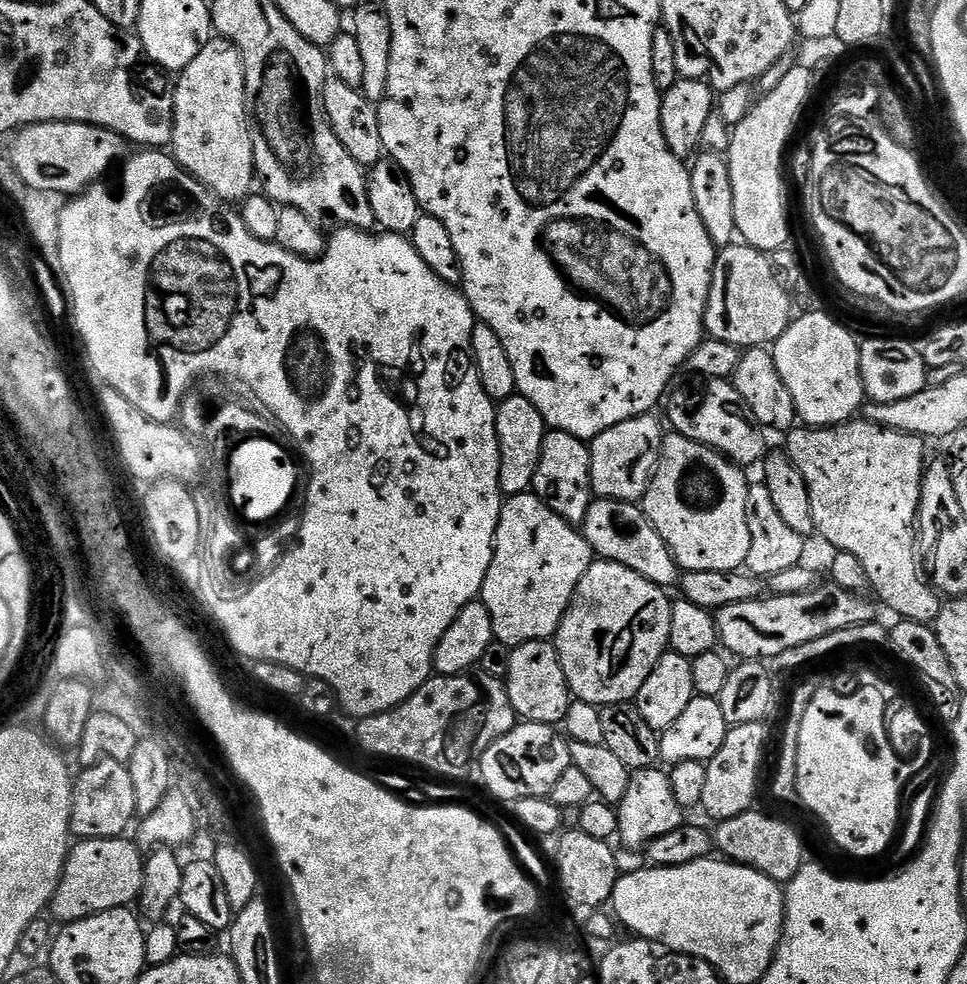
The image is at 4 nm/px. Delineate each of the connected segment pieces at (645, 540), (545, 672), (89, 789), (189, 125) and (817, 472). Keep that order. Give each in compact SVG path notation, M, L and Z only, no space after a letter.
M593 499L592 505L586 510L586 518L582 525L582 531L584 537L588 539L588 545L592 547L593 553L599 559L618 562L622 566L626 566L630 570L642 574L642 578L654 582L659 588L665 590L675 589L679 585L682 569L672 556L672 551L666 546L666 542L658 534L658 530L654 530L650 518L639 503L626 500Z
M535 640L518 644L510 654L510 674L506 681L510 706L521 721L530 724L563 725L574 699L568 689L560 655L552 640Z
M100 760L93 768L85 768L75 777L72 785L72 836L80 840L115 840L123 837L131 820L137 819L134 802L134 781L130 779L127 764Z
M208 40L194 62L175 77L170 152L181 168L225 202L243 202L253 191L257 174L248 129L246 74L244 59L234 42Z
M853 418L847 424L831 428L797 426L787 433L788 459L802 470L810 490L810 510L814 510L814 526L818 536L833 544L836 552L854 554L866 570L869 585L884 599L900 620L913 620L919 624L932 624L942 607L941 593L932 587L923 567L922 553L918 547L918 521L920 495L924 482L925 441L908 432L885 428L883 423L871 419Z

